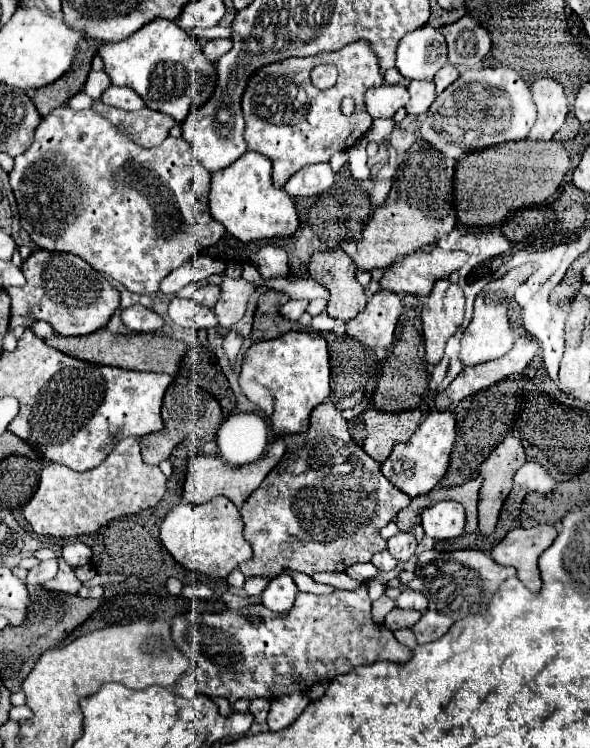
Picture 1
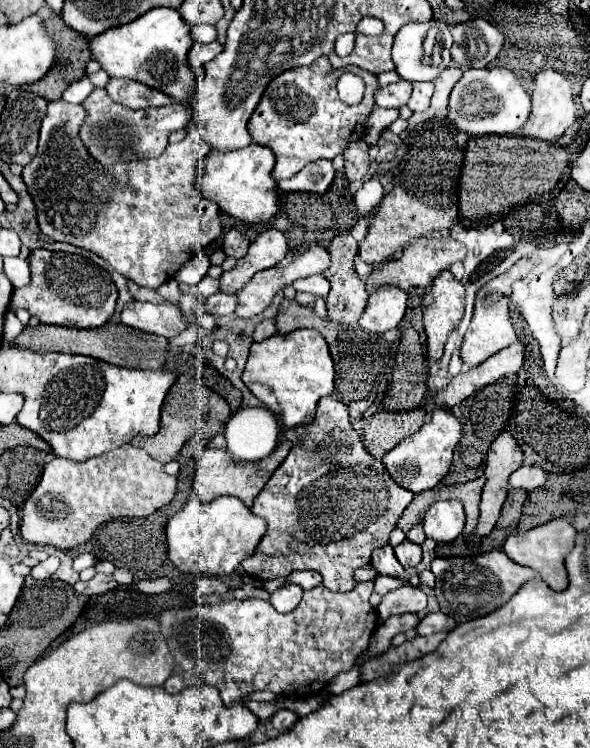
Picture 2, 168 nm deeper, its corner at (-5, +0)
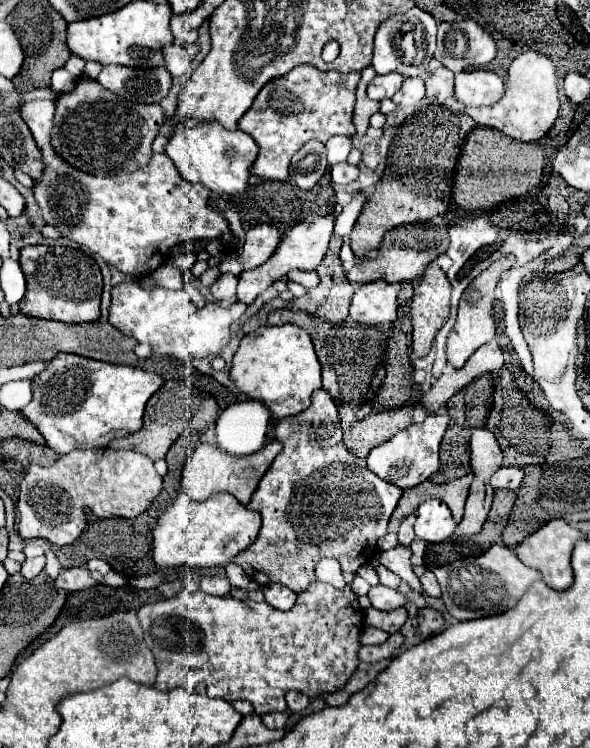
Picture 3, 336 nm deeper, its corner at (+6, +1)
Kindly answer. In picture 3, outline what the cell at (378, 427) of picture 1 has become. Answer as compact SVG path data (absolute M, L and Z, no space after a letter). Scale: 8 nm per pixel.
M411 406L385 410L385 412L373 412L365 416L363 420L353 422L349 432L343 434L343 442L351 454L365 458L367 450L387 442L397 432L405 430L411 424L411 418L413 418Z

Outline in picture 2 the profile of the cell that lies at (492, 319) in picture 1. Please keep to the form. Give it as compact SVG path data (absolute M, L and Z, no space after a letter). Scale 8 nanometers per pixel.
M498 275L496 279L492 279L492 283L488 287L484 285L478 291L476 305L474 305L474 317L472 317L472 323L470 323L470 327L468 327L466 335L464 335L464 341L462 341L462 349L460 349L462 351L462 361L466 365L470 365L470 367L480 365L490 355L496 355L500 351L500 347L512 345L516 341L516 331L512 327L510 307L508 307L514 283L504 283L504 275Z

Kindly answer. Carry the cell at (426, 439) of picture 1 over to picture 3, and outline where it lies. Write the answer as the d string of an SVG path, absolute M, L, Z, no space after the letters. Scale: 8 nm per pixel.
M429 414L425 422L411 424L407 430L399 432L389 442L373 448L367 456L367 468L375 472L381 480L393 482L403 490L425 482L431 474L439 470L439 444L447 430L447 424L449 424L449 416Z

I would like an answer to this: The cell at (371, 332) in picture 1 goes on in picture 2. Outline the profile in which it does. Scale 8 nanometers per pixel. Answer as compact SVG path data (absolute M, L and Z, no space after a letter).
M386 285L376 289L360 317L360 327L372 333L386 333L394 329L404 317L406 299L406 293L398 287Z

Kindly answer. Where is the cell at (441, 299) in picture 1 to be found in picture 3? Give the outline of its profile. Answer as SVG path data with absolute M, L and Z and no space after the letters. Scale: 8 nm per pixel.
M431 262L415 288L411 300L411 324L413 324L413 352L427 356L435 334L449 318L449 294L451 284L445 272Z

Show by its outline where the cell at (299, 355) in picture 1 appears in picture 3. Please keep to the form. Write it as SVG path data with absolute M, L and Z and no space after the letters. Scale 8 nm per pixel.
M293 324L261 326L241 340L231 362L229 378L249 398L263 402L273 418L279 420L299 414L309 406L313 390L321 388L321 366L305 330Z

